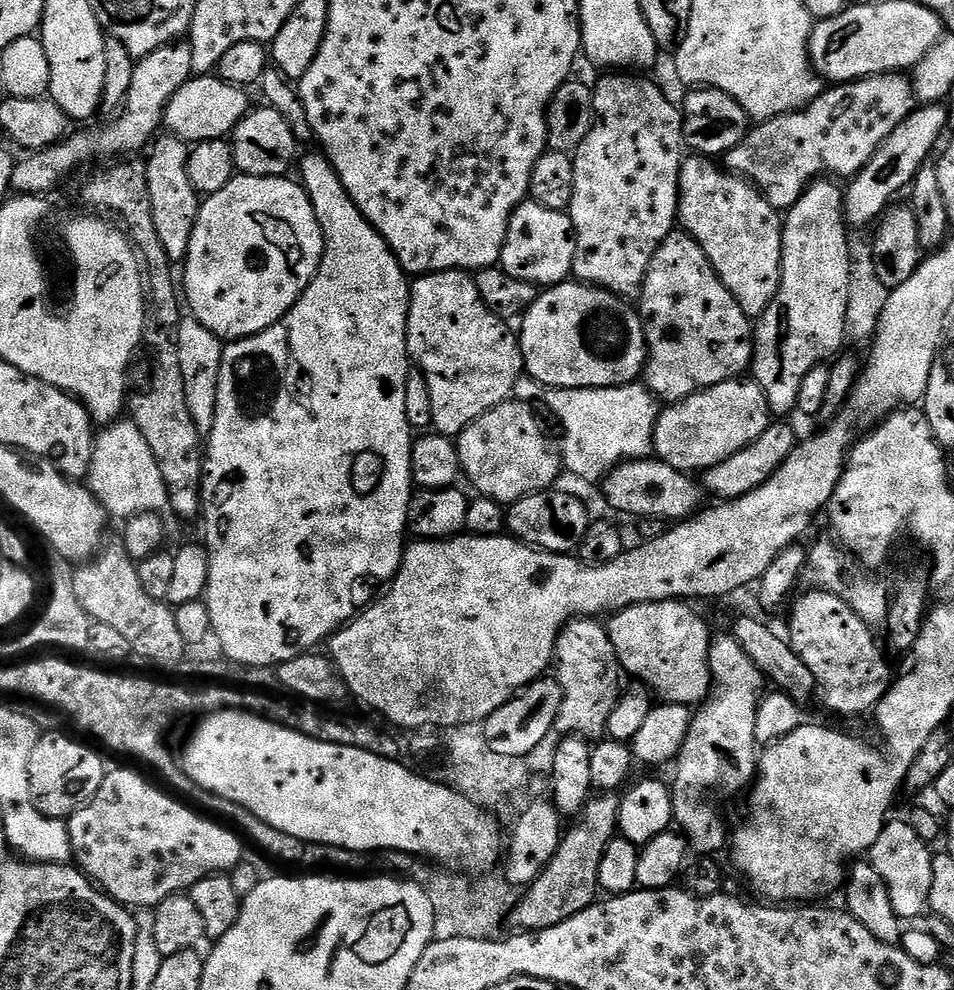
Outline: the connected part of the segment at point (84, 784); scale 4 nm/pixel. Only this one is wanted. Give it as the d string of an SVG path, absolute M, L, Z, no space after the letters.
M41 735L40 740L34 746L34 754L30 754L30 794L34 806L43 816L50 816L53 820L64 820L79 810L84 804L89 804L98 794L98 786L102 786L106 775L104 760L92 748L87 748L84 744L79 744L76 740L71 740L68 736L48 736Z

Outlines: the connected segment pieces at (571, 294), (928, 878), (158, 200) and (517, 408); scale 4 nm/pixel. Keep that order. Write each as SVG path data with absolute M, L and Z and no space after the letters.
M583 282L545 287L519 321L524 372L547 388L617 388L637 383L648 363L644 322L623 296Z
M889 819L884 825L882 834L878 834L878 842L874 842L870 853L870 862L878 874L882 874L882 882L886 882L886 890L890 890L890 902L894 910L900 916L901 921L912 922L917 918L923 917L929 911L928 899L930 898L930 882L934 882L934 866L932 865L933 849L930 850L929 841L922 839L914 830L910 830L907 819Z
M160 134L153 139L146 156L148 165L146 183L150 186L154 227L158 229L158 242L162 242L162 250L166 250L168 259L172 262L182 262L188 257L190 234L194 234L194 226L202 203L201 193L197 192L196 187L190 182L189 151L189 145L185 141L171 134Z
M509 398L494 406L482 418L475 420L466 430L460 433L456 440L456 449L460 455L460 467L463 475L477 489L479 495L489 496L490 499L498 501L505 506L520 500L523 496L529 496L535 492L543 492L551 489L552 484L562 476L562 452L550 437L544 433L540 420L531 403Z

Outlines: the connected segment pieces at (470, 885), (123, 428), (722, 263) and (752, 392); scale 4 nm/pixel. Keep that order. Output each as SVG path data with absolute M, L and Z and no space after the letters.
M490 872L477 877L471 882L471 877L437 875L426 887L431 906L436 916L436 930L434 938L446 941L451 938L489 939L500 924L511 915L516 904L523 899L523 889L519 885L511 884L505 877L496 876Z
M121 418L105 427L95 437L92 445L92 461L88 467L86 487L109 517L127 518L143 512L163 513L168 508L166 484L162 482L162 470L142 438L142 430L131 419Z
M692 154L680 165L678 224L696 239L698 246L702 246L710 266L718 274L722 286L730 290L734 302L738 302L738 306L742 306L742 310L750 318L759 318L768 309L770 302L774 302L774 294L778 294L784 237L782 216L774 206L770 206L770 202L766 202L755 184L725 170L721 165L720 169L716 164L719 163L713 162L709 157Z
M737 378L727 380L718 386L710 386L704 391L696 393L688 400L672 402L668 408L659 413L652 435L652 451L662 462L674 466L674 470L689 474L703 474L710 466L718 466L720 462L726 462L738 450L758 442L762 434L774 423L774 417L770 406L766 402L766 394L762 386L752 378Z

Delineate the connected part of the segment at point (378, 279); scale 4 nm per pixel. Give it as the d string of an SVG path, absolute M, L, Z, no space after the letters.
M316 151L316 152L312 152L312 153L310 153L310 154L309 154L309 156L308 156L308 157L306 157L306 158L305 158L305 160L304 160L304 157L303 157L303 159L301 159L301 160L300 160L300 161L299 161L299 164L298 164L298 172L299 172L299 168L300 168L300 176L301 176L301 177L300 177L300 176L299 176L299 179L300 179L300 180L301 180L301 181L302 181L302 183L303 183L303 185L304 185L304 188L305 188L305 189L306 189L306 191L307 191L307 192L308 192L308 196L309 196L309 198L310 198L310 199L311 199L311 200L312 200L312 205L313 205L313 206L314 206L314 214L315 214L315 215L316 215L316 217L318 217L318 218L319 218L319 220L320 220L320 229L321 229L321 230L322 230L322 234L323 234L323 235L324 235L324 257L322 257L322 258L321 258L321 259L320 259L320 268L319 268L319 269L318 269L318 271L316 271L316 277L314 277L314 278L313 278L313 280L312 280L312 281L311 281L311 282L310 282L310 286L306 286L306 290L305 290L305 291L304 291L304 292L303 292L303 294L301 294L301 296L300 296L300 297L299 297L299 298L298 298L298 302L297 302L297 303L296 303L296 305L295 305L295 306L293 306L293 307L292 307L292 308L291 308L291 310L289 310L289 312L287 312L287 313L286 313L286 314L285 314L285 316L283 316L283 318L282 318L282 319L280 319L280 321L278 321L278 323L276 323L276 324L275 324L275 325L274 325L274 326L270 326L270 327L269 327L269 328L267 328L267 329L266 329L266 330L262 330L262 331L261 331L261 332L259 332L259 333L258 333L258 334L254 334L254 335L253 335L253 336L248 336L248 337L247 337L247 338L246 338L246 339L244 339L244 340L234 340L234 341L231 341L231 343L229 343L229 344L228 344L228 345L227 345L227 347L225 347L225 350L224 350L224 353L223 353L223 354L222 354L222 366L221 366L221 367L220 367L220 369L219 369L219 370L218 370L218 402L217 402L217 403L216 403L216 413L215 413L215 414L214 414L214 426L213 426L213 427L212 427L212 429L211 429L211 430L209 430L209 431L208 431L208 432L207 432L207 434L206 434L206 455L205 455L205 456L204 456L204 482L203 482L203 485L202 485L202 521L203 521L203 520L204 520L204 537L202 537L202 540L203 540L203 543L204 543L204 544L205 544L205 545L206 545L206 547L207 547L207 550L208 550L208 557L209 557L209 558L210 558L210 578L209 578L209 579L208 579L208 591L207 591L207 593L206 593L206 603L207 603L207 606L208 606L208 609L209 609L209 610L210 610L210 622L211 622L211 623L212 623L212 636L213 636L213 637L214 637L214 640L217 640L217 642L218 642L218 643L220 643L220 648L221 648L221 650L222 650L222 651L224 651L224 652L221 652L221 653L223 653L223 655L224 655L224 656L225 656L225 657L227 657L227 659L229 659L229 660L232 660L232 661L233 661L233 662L235 662L235 663L242 663L242 664L245 664L245 665L246 665L246 666L248 666L248 667L268 667L268 668L271 668L271 667L273 667L273 666L279 666L279 664L281 664L281 663L282 663L282 662L286 662L286 661L287 661L287 660L293 660L293 659L294 659L294 658L298 658L298 657L299 657L299 656L303 656L303 655L305 655L305 652L306 652L306 650L316 650L316 649L319 649L319 648L316 648L316 647L318 647L318 646L319 646L319 644L320 644L320 643L321 643L321 644L320 644L320 647L321 647L321 645L323 645L323 644L324 644L324 643L325 643L325 641L327 641L327 640L328 640L328 639L329 639L329 637L331 637L331 636L332 636L332 635L333 635L333 634L335 634L335 633L337 633L337 632L339 632L339 631L340 631L340 629L341 629L341 628L343 628L343 627L344 627L344 625L345 625L345 624L347 624L347 623L348 623L348 621L349 621L349 620L351 620L351 619L353 619L353 617L355 617L355 616L356 616L356 615L357 615L357 612L358 612L358 607L357 607L357 608L356 608L356 583L358 583L358 582L359 582L359 580L384 580L384 581L383 581L383 582L388 582L388 581L391 581L391 579L392 579L392 577L393 577L393 576L395 576L395 575L396 575L396 571L398 571L398 570L399 570L399 569L400 569L400 563L401 563L401 562L402 562L402 558L403 558L403 557L404 557L404 549L405 549L405 547L406 547L406 539L405 539L405 540L404 540L404 536L405 536L405 537L406 537L406 533L407 533L407 532L408 532L408 511L409 511L409 510L410 510L410 502L411 502L411 501L412 501L412 498L413 498L413 495L414 495L414 485L413 485L413 483L412 483L412 441L413 441L413 439L414 439L414 430L413 430L413 428L412 428L412 427L411 427L411 426L410 426L410 422L409 422L409 421L408 421L408 419L407 419L407 418L406 418L406 382L407 382L407 381L408 381L408 373L409 373L409 371L410 371L410 357L409 357L409 355L408 355L408 297L409 297L409 295L410 295L410 280L409 280L409 277L408 277L408 276L407 276L407 275L406 275L406 274L405 274L405 272L404 272L404 271L403 271L403 270L402 270L402 266L401 266L401 265L400 265L400 264L399 264L399 262L397 262L397 260L396 260L396 259L395 259L395 258L394 258L394 254L393 254L393 253L392 253L392 251L391 251L391 250L390 250L390 246L389 246L389 245L388 245L388 243L386 243L386 242L385 242L385 241L384 241L384 240L383 240L383 239L382 239L382 238L381 238L381 236L380 236L380 235L379 235L379 234L378 234L378 233L377 233L377 232L376 232L376 231L375 231L375 230L374 230L374 226L370 226L370 222L369 222L369 221L368 221L368 220L367 220L367 219L366 219L366 217L364 217L364 216L363 216L363 215L362 215L362 214L361 214L361 213L360 213L360 211L359 211L359 210L358 210L358 206L354 206L354 202L353 202L353 201L352 201L352 199L351 199L351 198L350 198L350 194L346 194L346 190L345 190L345 189L344 189L344 187L343 187L343 186L342 186L342 182L341 182L341 181L340 181L340 179L339 179L339 178L338 178L338 174L337 174L337 173L336 173L336 172L335 172L335 171L334 171L334 170L333 170L333 168L332 168L332 164L331 164L331 162L329 162L329 160L328 160L328 158L327 158L327 156L325 156L325 155L323 155L323 154L321 154L321 153L320 153L320 152L319 152L319 151Z

